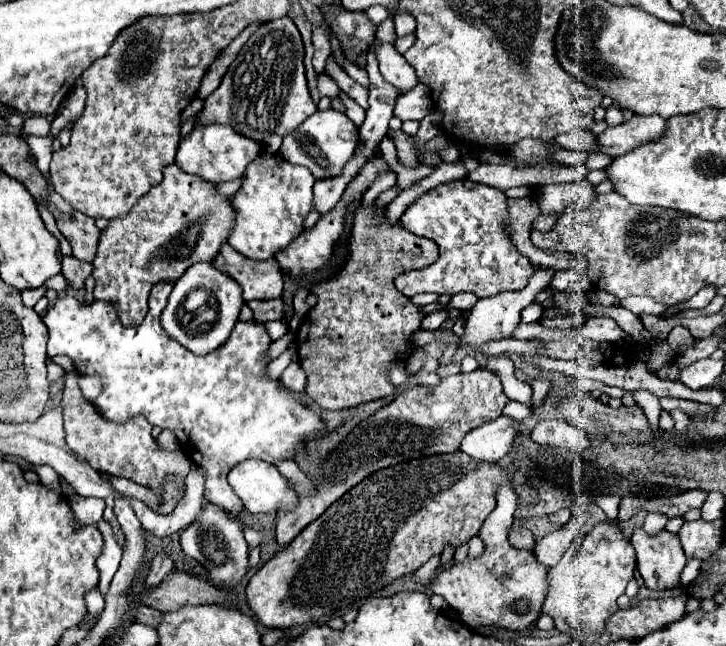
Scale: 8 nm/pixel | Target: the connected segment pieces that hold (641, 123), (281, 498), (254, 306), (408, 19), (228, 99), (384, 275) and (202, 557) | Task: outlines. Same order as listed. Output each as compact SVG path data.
M633 116L617 128L607 128L597 136L599 150L609 156L621 156L647 142L657 142L665 136L667 118L661 116Z
M245 460L241 464L237 464L237 468L233 468L229 472L229 484L235 490L235 494L243 500L245 508L253 514L257 512L291 512L299 506L299 498L295 494L295 490L289 486L287 478L279 474L279 470L273 464L261 462L261 460Z
M277 298L277 300L253 300L253 302L249 302L249 308L253 310L253 316L255 316L255 320L259 320L259 322L271 322L271 320L281 320L281 318L285 318L285 304L283 304L283 300L281 298Z
M397 12L393 20L395 20L395 30L397 30L397 36L405 36L415 31L416 21L409 12Z
M289 16L265 22L239 50L237 58L227 68L219 88L209 94L195 126L225 124L241 136L263 142L267 136L287 136L307 116L317 110L309 96L305 68L303 68L303 42L297 26Z
M371 202L369 206L359 206L355 210L353 228L349 236L349 254L341 270L327 282L315 284L311 294L317 296L317 304L307 312L295 344L299 354L299 364L307 374L305 392L323 408L323 410L345 410L355 408L365 402L373 402L379 398L387 398L395 394L397 386L389 380L389 370L395 364L405 364L409 352L413 350L413 334L421 330L421 322L425 312L421 306L413 304L411 298L403 296L395 290L393 278L401 272L421 270L431 266L437 260L437 244L433 240L413 236L399 222L389 224L385 218L385 206L377 206Z
M215 504L203 508L201 518L183 530L181 548L185 554L191 554L197 562L201 562L201 566L209 572L209 578L217 588L233 590L247 574L249 546L243 538L243 528L237 520L233 520L233 516L225 514L225 510L217 508Z

